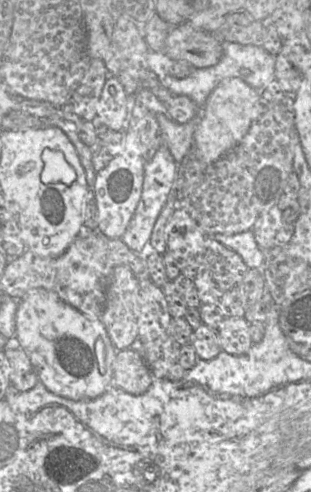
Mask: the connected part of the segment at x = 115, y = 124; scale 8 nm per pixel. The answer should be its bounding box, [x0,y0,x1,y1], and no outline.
[97,75,129,131]

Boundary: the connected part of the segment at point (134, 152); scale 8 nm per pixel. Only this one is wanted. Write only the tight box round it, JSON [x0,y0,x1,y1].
[93,117,144,239]

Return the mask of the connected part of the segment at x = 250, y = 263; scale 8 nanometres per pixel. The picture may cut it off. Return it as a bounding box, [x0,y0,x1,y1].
[210,229,265,268]

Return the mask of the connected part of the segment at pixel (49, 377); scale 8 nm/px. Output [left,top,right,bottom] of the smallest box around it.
[15,288,117,402]

